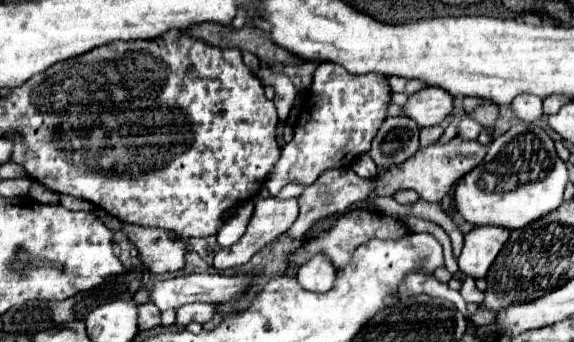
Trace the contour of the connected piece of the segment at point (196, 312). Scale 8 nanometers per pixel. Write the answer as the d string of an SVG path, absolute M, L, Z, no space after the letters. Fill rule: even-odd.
M185 304L177 310L177 324L181 326L187 326L189 322L199 322L199 324L205 324L213 318L213 314L217 312L217 306L215 304Z

